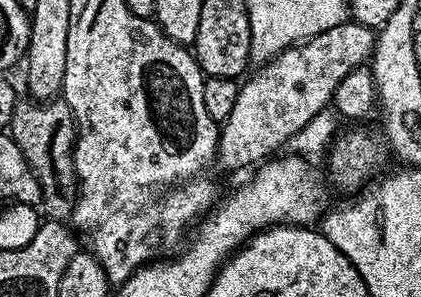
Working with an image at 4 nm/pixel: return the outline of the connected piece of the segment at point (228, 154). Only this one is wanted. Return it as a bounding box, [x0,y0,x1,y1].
[217,22,375,172]

